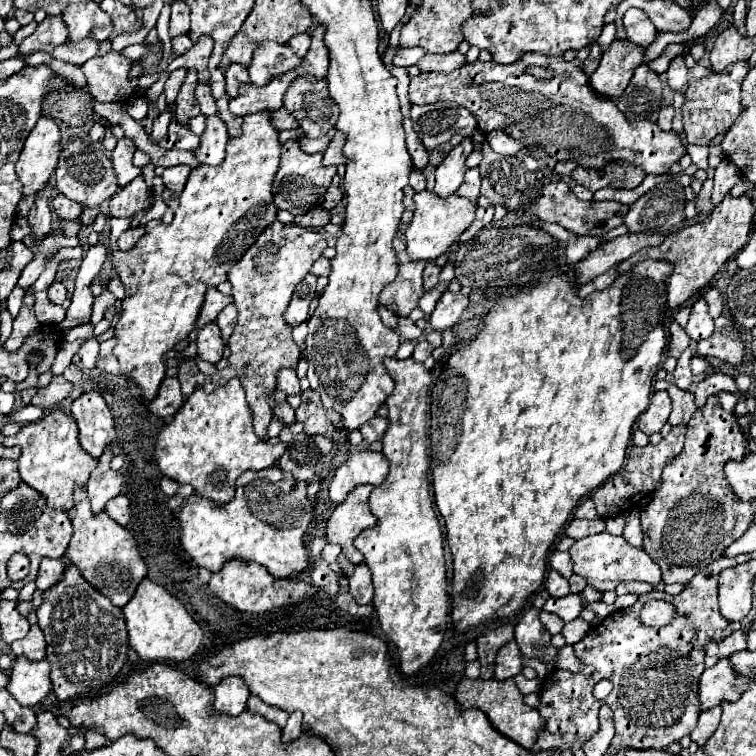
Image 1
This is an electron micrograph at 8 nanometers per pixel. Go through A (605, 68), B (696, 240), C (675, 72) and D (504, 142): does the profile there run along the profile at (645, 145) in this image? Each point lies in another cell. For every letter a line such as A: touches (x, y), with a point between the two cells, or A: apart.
A: touches (597, 92)
B: apart
C: apart
D: touches (507, 134)

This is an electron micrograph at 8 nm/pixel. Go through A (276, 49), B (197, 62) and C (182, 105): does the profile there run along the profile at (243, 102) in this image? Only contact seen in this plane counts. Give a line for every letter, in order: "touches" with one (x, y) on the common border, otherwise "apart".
A: touches (270, 78)
B: apart
C: apart

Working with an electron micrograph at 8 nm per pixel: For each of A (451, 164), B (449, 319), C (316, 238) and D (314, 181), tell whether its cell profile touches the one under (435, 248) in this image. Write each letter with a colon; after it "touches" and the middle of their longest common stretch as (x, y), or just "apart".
A: touches (441, 196)
B: apart
C: apart
D: apart

